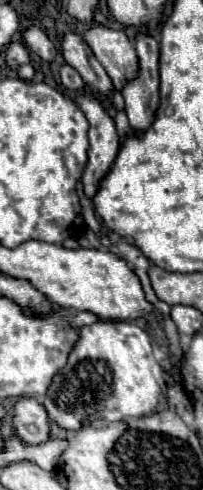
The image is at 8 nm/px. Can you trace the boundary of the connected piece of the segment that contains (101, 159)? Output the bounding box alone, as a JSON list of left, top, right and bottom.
[76,95,120,197]

